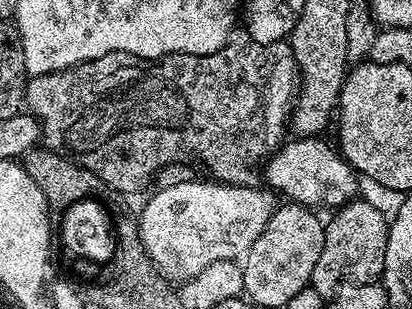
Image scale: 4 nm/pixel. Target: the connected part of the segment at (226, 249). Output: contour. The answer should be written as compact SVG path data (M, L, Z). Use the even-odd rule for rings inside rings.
M195 177L186 183L154 190L145 208L139 211L145 252L162 272L170 276L194 277L215 261L236 260L244 256L273 216L275 195L272 190L208 182L200 183L200 178Z

